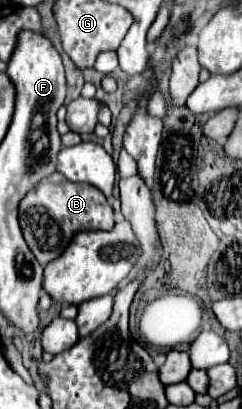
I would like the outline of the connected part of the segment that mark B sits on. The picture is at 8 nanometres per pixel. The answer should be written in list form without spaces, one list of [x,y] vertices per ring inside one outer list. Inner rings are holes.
[[[53,173],[39,181],[23,199],[21,203],[21,229],[25,241],[29,243],[31,251],[35,253],[37,261],[45,267],[49,261],[57,259],[65,247],[69,245],[71,237],[79,231],[109,231],[113,227],[113,209],[107,203],[105,195],[87,185],[87,183],[73,183],[67,181],[61,173]]]

